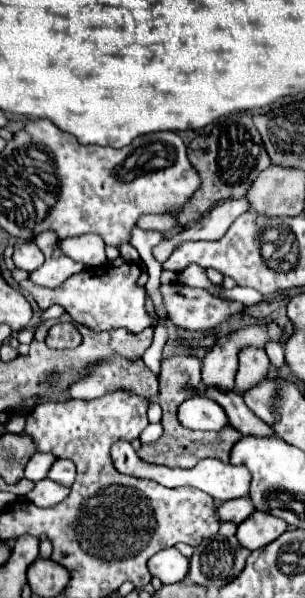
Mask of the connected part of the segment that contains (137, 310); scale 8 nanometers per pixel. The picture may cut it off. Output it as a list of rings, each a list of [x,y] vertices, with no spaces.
[[[122,264],[118,268],[100,266],[100,268],[86,268],[70,276],[54,290],[32,286],[32,282],[28,280],[22,282],[22,290],[28,292],[42,310],[50,308],[52,304],[64,306],[76,324],[84,324],[90,330],[100,332],[100,330],[112,330],[112,328],[128,328],[130,332],[142,332],[144,328],[152,326],[152,322],[158,322],[160,316],[158,312],[150,314],[146,310],[148,292],[144,286],[138,286],[138,278],[140,278],[138,264]]]

